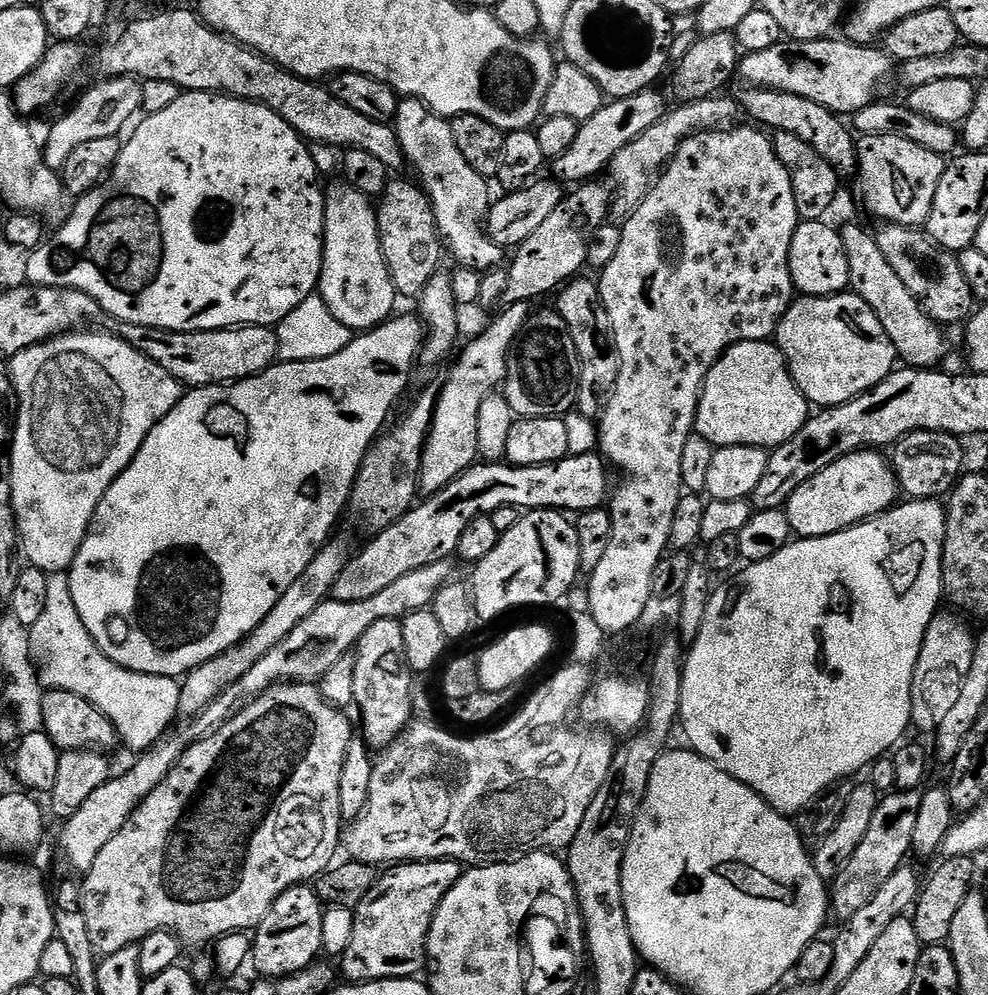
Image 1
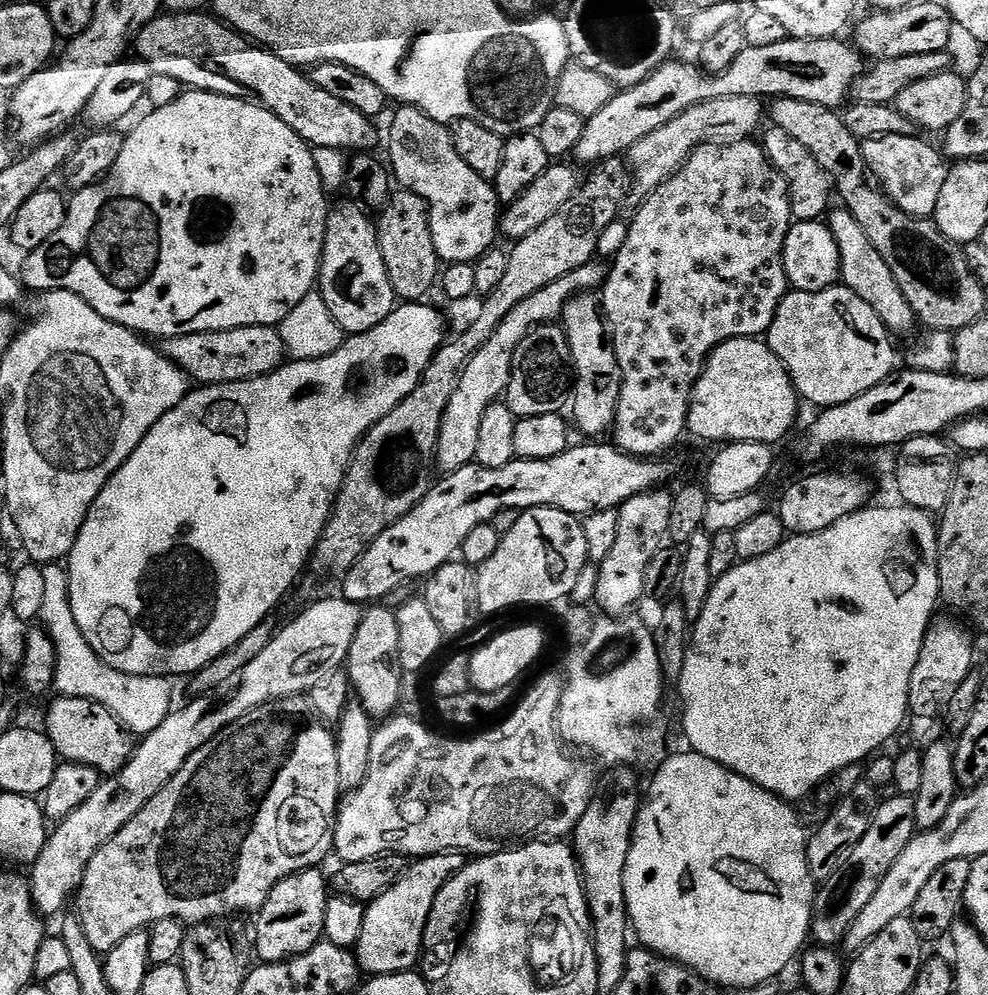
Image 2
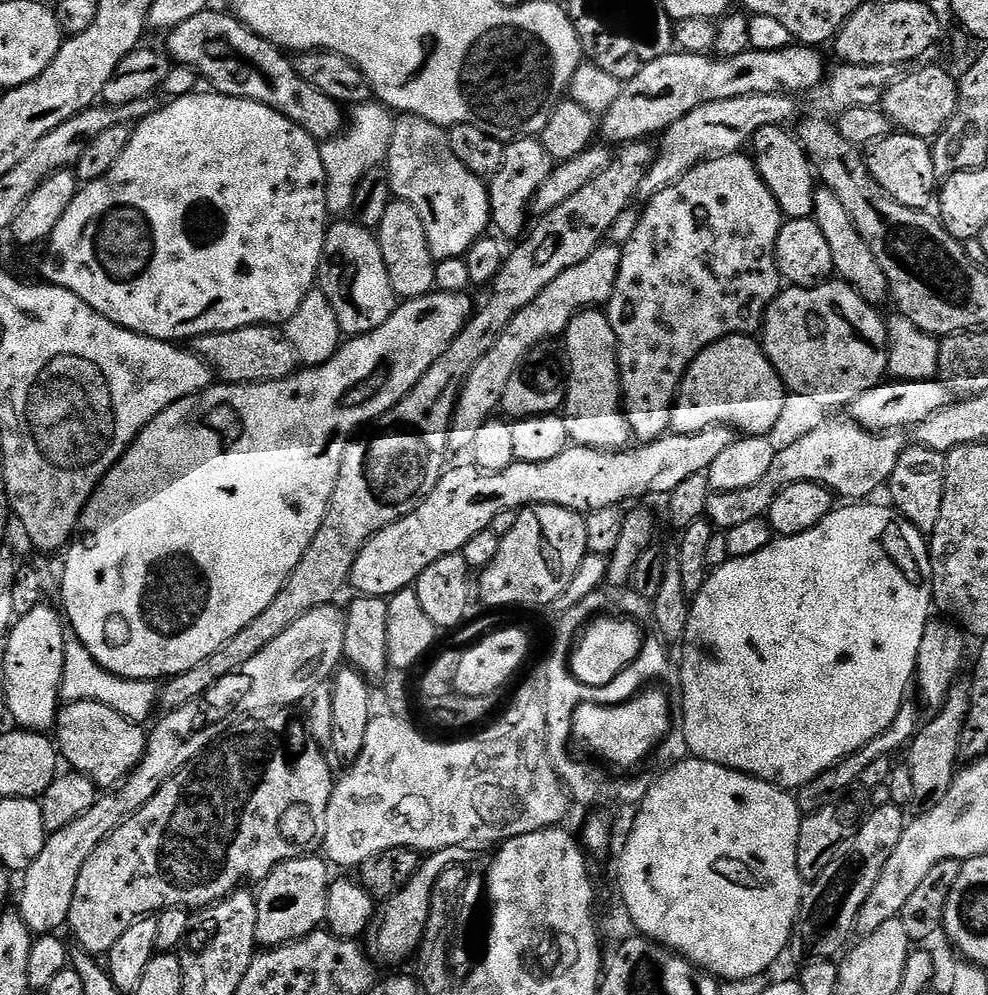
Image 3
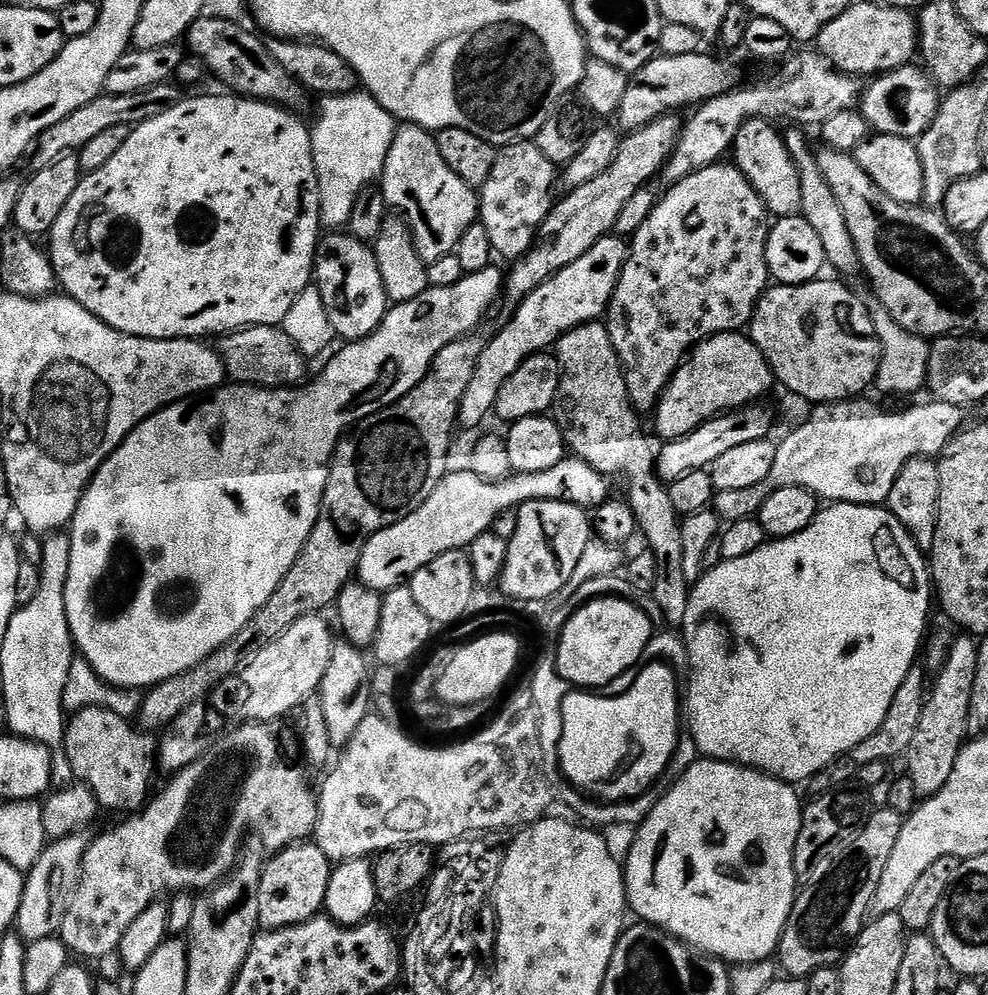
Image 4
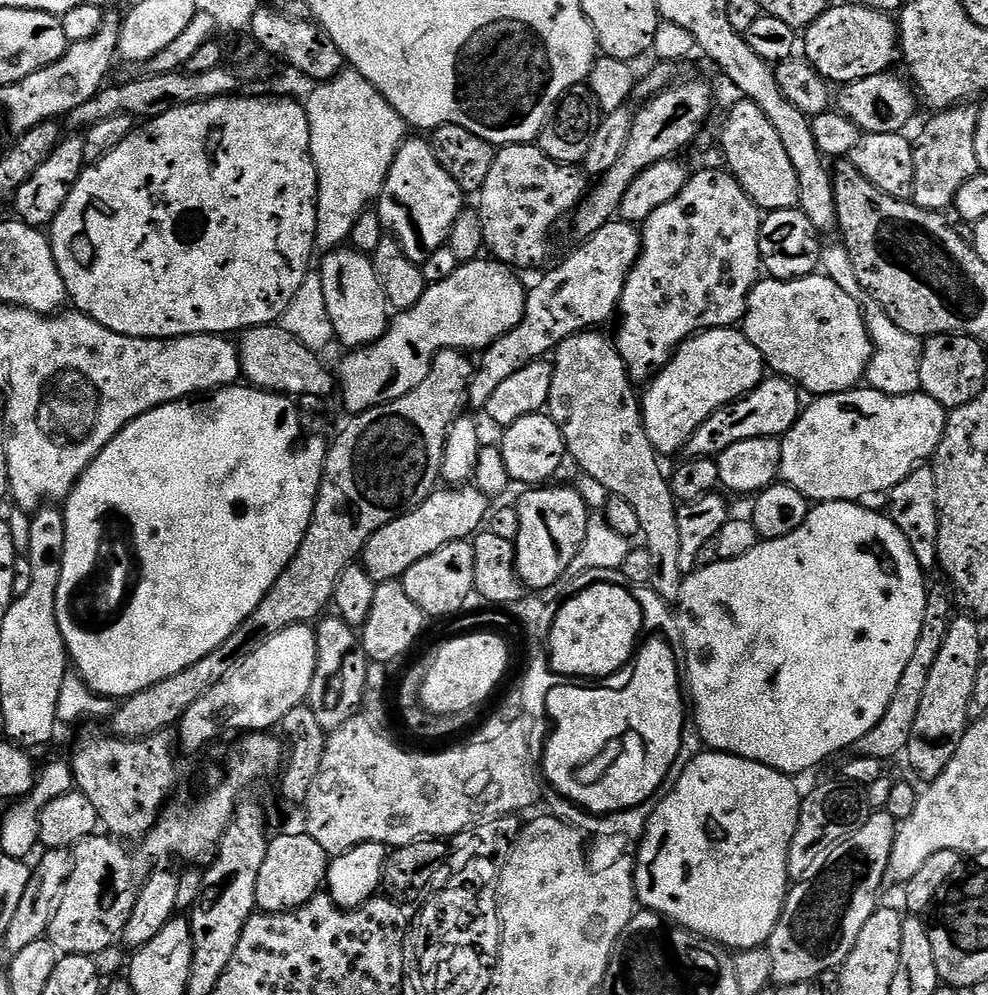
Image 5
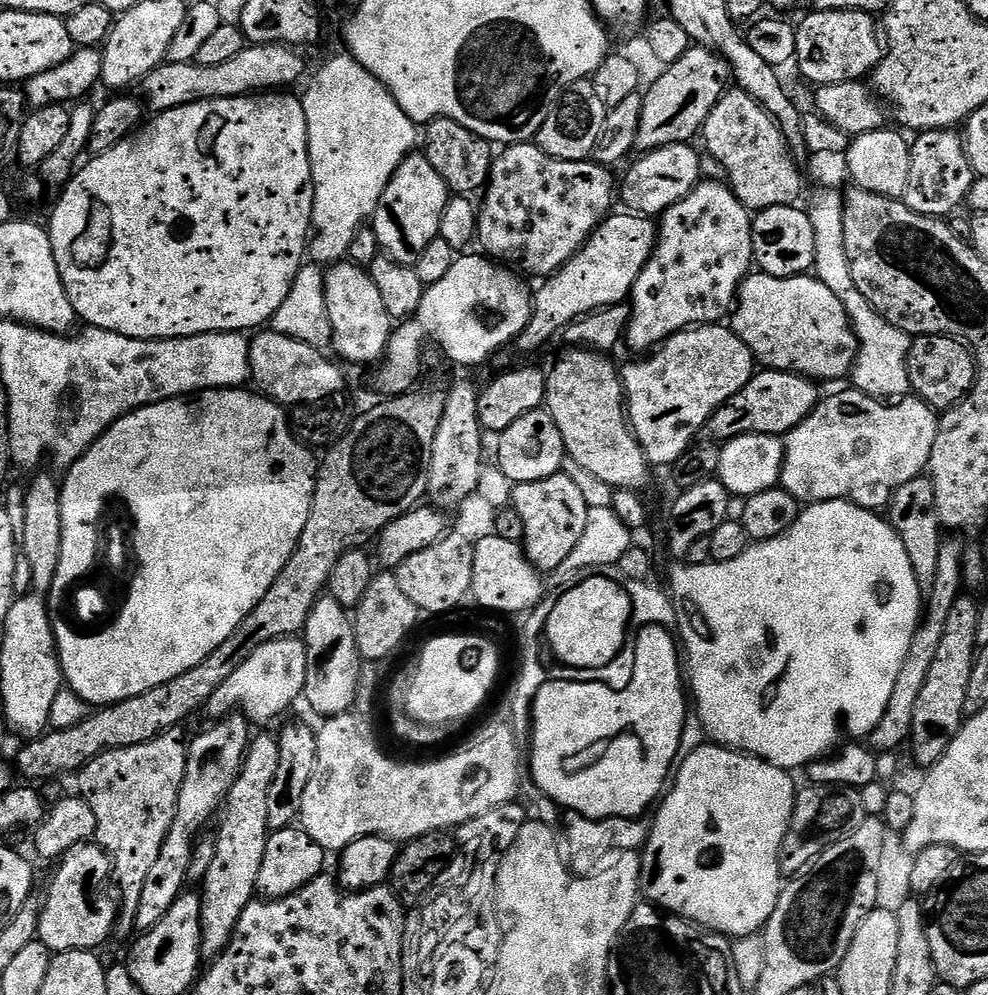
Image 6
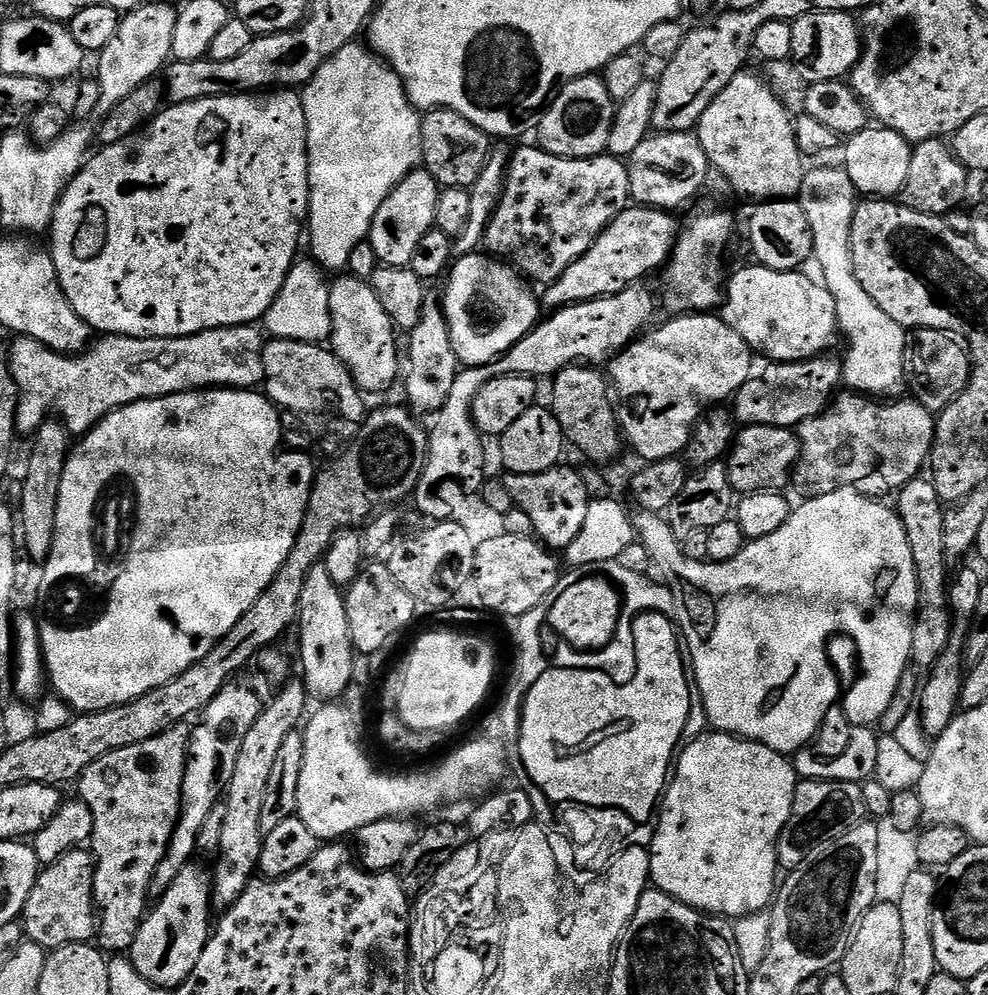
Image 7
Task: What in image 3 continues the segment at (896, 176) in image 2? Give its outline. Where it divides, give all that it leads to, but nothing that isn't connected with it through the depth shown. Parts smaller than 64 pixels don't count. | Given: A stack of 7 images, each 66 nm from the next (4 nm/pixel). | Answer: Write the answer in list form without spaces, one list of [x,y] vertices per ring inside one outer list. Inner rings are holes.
[[[893,134],[871,145],[867,149],[866,159],[870,174],[876,179],[876,185],[891,200],[896,200],[902,206],[921,210],[927,209],[931,200],[933,203],[938,192],[938,177],[929,141],[907,134]]]

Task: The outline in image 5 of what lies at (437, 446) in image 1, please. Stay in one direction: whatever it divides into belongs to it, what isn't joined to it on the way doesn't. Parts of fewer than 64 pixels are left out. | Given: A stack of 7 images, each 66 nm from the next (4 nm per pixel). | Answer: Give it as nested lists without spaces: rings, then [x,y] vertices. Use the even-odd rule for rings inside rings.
[[[622,219],[611,220],[598,234],[587,237],[581,248],[576,248],[557,268],[552,268],[527,293],[524,317],[514,330],[499,336],[475,365],[472,381],[468,384],[467,403],[480,410],[487,409],[494,390],[514,370],[526,366],[531,360],[543,360],[561,344],[579,332],[599,329],[608,319],[617,315],[622,290],[626,286],[629,270],[640,256],[641,229]]]

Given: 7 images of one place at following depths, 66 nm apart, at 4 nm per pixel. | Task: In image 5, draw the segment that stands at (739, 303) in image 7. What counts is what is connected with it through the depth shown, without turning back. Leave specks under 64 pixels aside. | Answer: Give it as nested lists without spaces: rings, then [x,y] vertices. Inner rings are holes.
[[[825,274],[797,280],[762,278],[750,290],[742,331],[777,377],[792,381],[805,393],[812,392],[813,397],[857,387],[872,358],[872,340],[858,300]]]

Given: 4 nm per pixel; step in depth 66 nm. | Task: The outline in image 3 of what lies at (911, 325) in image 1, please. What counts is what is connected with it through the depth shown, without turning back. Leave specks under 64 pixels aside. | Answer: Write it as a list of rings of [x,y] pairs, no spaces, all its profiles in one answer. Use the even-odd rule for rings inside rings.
[[[823,186],[817,187],[814,193],[812,216],[816,225],[822,230],[822,234],[826,234],[826,242],[830,242],[830,254],[835,275],[843,283],[849,284],[868,304],[880,306],[883,300],[887,301],[890,293],[886,278],[882,274],[882,268],[878,266],[878,262],[870,254],[866,242],[852,225],[850,214],[846,214],[846,206],[842,206],[842,202],[839,200],[838,194],[834,194],[834,190]]]

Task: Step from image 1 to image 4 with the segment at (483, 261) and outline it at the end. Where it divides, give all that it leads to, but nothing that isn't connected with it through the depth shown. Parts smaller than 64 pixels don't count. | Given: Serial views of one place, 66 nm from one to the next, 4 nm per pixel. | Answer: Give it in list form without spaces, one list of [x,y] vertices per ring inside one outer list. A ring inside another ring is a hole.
[[[401,123],[390,142],[384,169],[378,181],[384,201],[393,213],[408,222],[412,244],[425,264],[438,262],[438,258],[451,256],[459,240],[477,223],[480,214],[480,197],[477,189],[470,187],[442,158],[435,135],[416,124]]]

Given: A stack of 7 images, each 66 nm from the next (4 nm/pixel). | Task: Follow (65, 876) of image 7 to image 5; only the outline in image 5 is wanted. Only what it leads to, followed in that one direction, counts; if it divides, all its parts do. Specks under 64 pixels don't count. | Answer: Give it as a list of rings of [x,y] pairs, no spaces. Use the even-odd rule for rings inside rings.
[[[93,834],[71,849],[72,873],[60,895],[46,937],[57,953],[96,958],[115,940],[117,943],[130,918],[130,910],[134,910],[136,893],[146,879],[146,868],[132,864],[131,854],[123,847],[127,848],[111,835]]]

